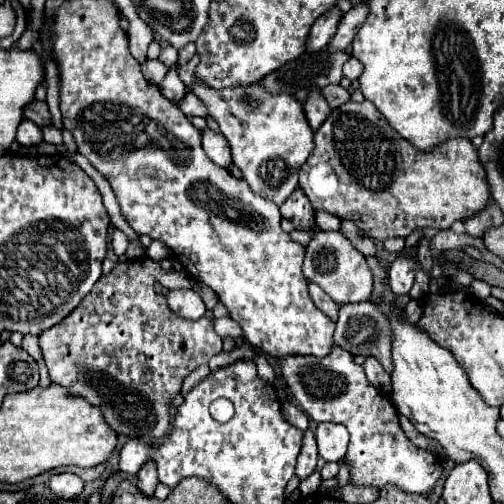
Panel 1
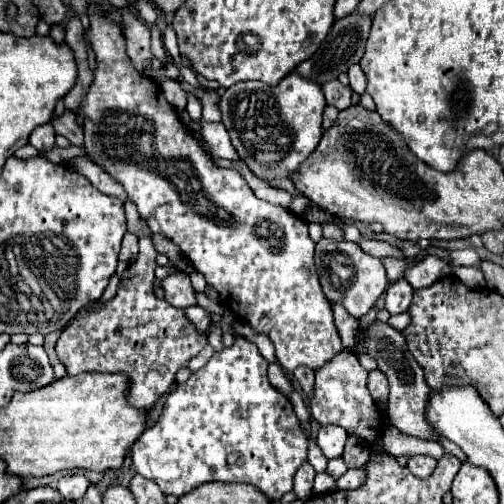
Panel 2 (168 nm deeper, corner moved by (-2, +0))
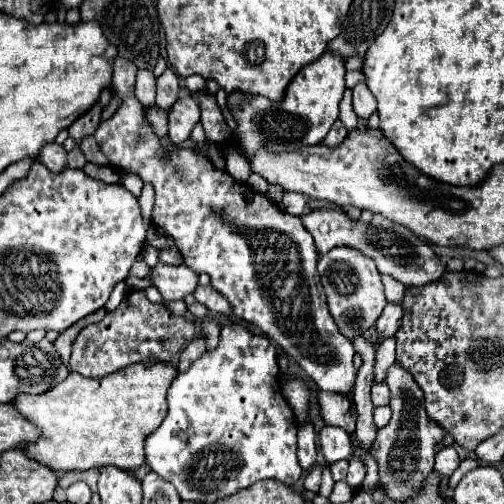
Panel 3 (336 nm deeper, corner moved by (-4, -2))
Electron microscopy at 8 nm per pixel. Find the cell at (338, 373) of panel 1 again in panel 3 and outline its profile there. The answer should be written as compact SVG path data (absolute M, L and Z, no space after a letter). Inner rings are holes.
M448 446L448 448L442 448L438 454L436 454L436 470L442 474L442 476L450 476L460 464L460 456L458 452Z

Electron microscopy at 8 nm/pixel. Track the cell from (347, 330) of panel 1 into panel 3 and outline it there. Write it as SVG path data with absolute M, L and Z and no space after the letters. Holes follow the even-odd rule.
M394 362L386 372L386 384L390 386L392 420L388 422L388 426L378 430L378 436L372 444L374 450L370 452L378 462L380 482L388 488L388 494L394 500L406 500L434 470L436 446L440 446L446 432L444 428L440 428L440 424L428 420L428 414L424 412L424 392L420 392L420 386L404 366Z

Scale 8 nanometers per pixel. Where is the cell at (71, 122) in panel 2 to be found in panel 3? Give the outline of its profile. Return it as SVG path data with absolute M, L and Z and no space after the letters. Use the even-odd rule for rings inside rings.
M94 136L82 138L82 142L78 144L78 148L84 152L84 156L86 156L88 162L94 162L94 164L108 164L108 160L106 160L104 154L100 152L100 148L98 148Z

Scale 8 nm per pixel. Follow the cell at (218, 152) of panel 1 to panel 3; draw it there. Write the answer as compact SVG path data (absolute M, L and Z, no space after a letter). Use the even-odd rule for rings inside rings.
M232 152L232 156L226 156L226 172L238 182L248 182L252 174L252 166L248 164L248 160L244 160L244 156Z

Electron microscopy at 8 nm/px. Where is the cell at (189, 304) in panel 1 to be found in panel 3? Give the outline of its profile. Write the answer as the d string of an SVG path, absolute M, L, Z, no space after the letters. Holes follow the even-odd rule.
M158 262L158 266L152 268L152 278L154 278L154 286L160 290L166 302L184 300L198 286L198 274L184 264L166 266Z

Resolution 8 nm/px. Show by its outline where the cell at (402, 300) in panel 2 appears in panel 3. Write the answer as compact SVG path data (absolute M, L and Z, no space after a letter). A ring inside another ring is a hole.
M388 302L382 316L376 322L376 330L384 336L392 336L398 328L400 328L400 320L402 320L402 304L398 302Z

